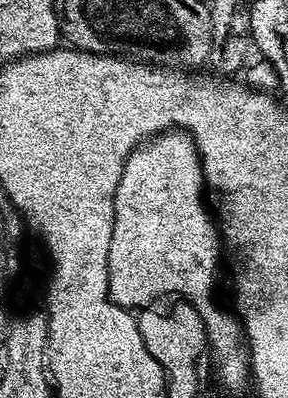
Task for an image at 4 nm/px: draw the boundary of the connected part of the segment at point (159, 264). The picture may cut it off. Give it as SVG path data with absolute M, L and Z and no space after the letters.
M182 128L167 130L160 134L155 134L153 138L145 139L128 156L128 160L122 169L120 184L116 188L114 197L114 224L110 228L110 247L106 257L106 284L108 290L114 293L110 300L117 306L127 308L139 308L147 305L147 294L159 294L159 292L172 292L173 290L186 290L186 294L202 294L206 286L210 286L210 266L214 266L214 250L223 252L224 242L218 239L218 230L214 227L214 222L210 219L210 214L206 211L206 206L202 203L202 190L204 191L204 175L202 163L198 153L198 145L194 142L193 134Z

